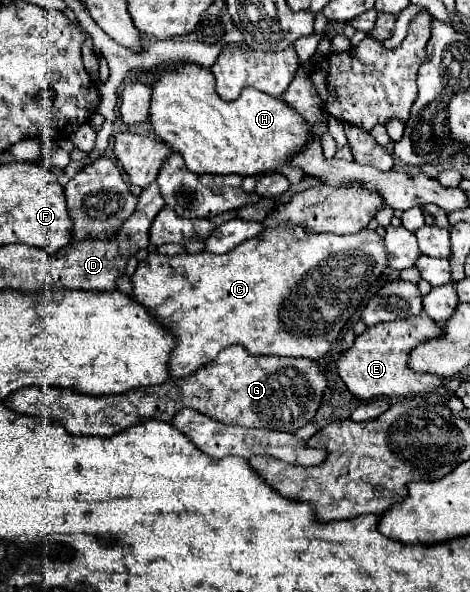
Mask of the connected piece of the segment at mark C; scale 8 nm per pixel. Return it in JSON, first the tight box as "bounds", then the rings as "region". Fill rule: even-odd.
{"bounds":[131,225,387,379],"region":[[[279,225],[261,231],[261,235],[223,255],[201,251],[169,257],[153,251],[139,261],[131,277],[131,297],[147,307],[149,315],[177,339],[177,347],[169,355],[169,373],[173,379],[181,379],[213,361],[219,351],[229,345],[243,345],[251,355],[321,359],[337,341],[349,317],[359,309],[363,295],[385,267],[387,253],[377,231],[363,229],[357,235],[309,235],[303,227]]]}

